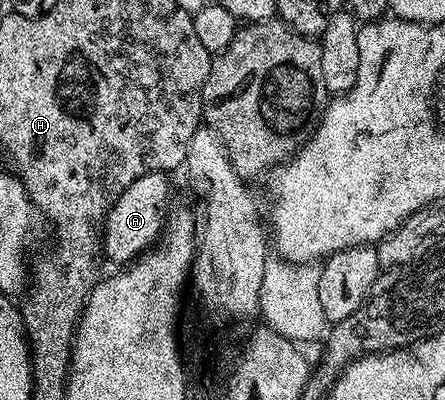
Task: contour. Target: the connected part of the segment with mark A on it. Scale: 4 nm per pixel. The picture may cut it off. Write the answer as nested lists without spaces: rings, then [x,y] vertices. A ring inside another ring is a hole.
[[[150,172],[133,186],[125,189],[117,198],[117,202],[107,211],[107,219],[103,222],[102,235],[107,240],[107,256],[115,266],[126,266],[136,259],[141,253],[145,252],[159,235],[164,235],[165,221],[168,219],[167,199],[171,196],[171,184],[168,173]]]

